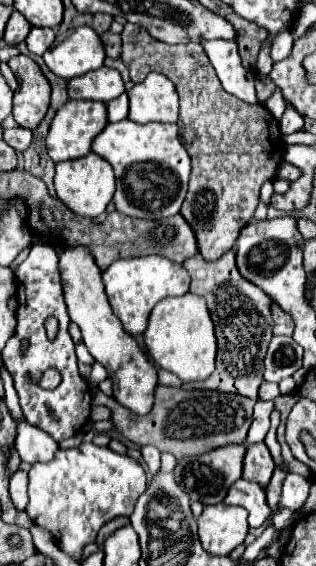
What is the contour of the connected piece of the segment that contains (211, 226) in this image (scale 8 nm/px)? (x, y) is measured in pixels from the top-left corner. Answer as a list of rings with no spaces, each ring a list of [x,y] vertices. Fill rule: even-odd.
[[[129,22],[121,36],[121,58],[129,68],[131,82],[137,84],[155,70],[177,86],[181,100],[179,132],[193,166],[181,214],[195,230],[203,258],[217,260],[235,246],[241,228],[249,222],[247,218],[253,216],[261,184],[277,176],[285,150],[279,122],[265,106],[239,102],[235,96],[227,94],[219,86],[219,78],[201,44],[169,46],[153,40],[147,30]]]

